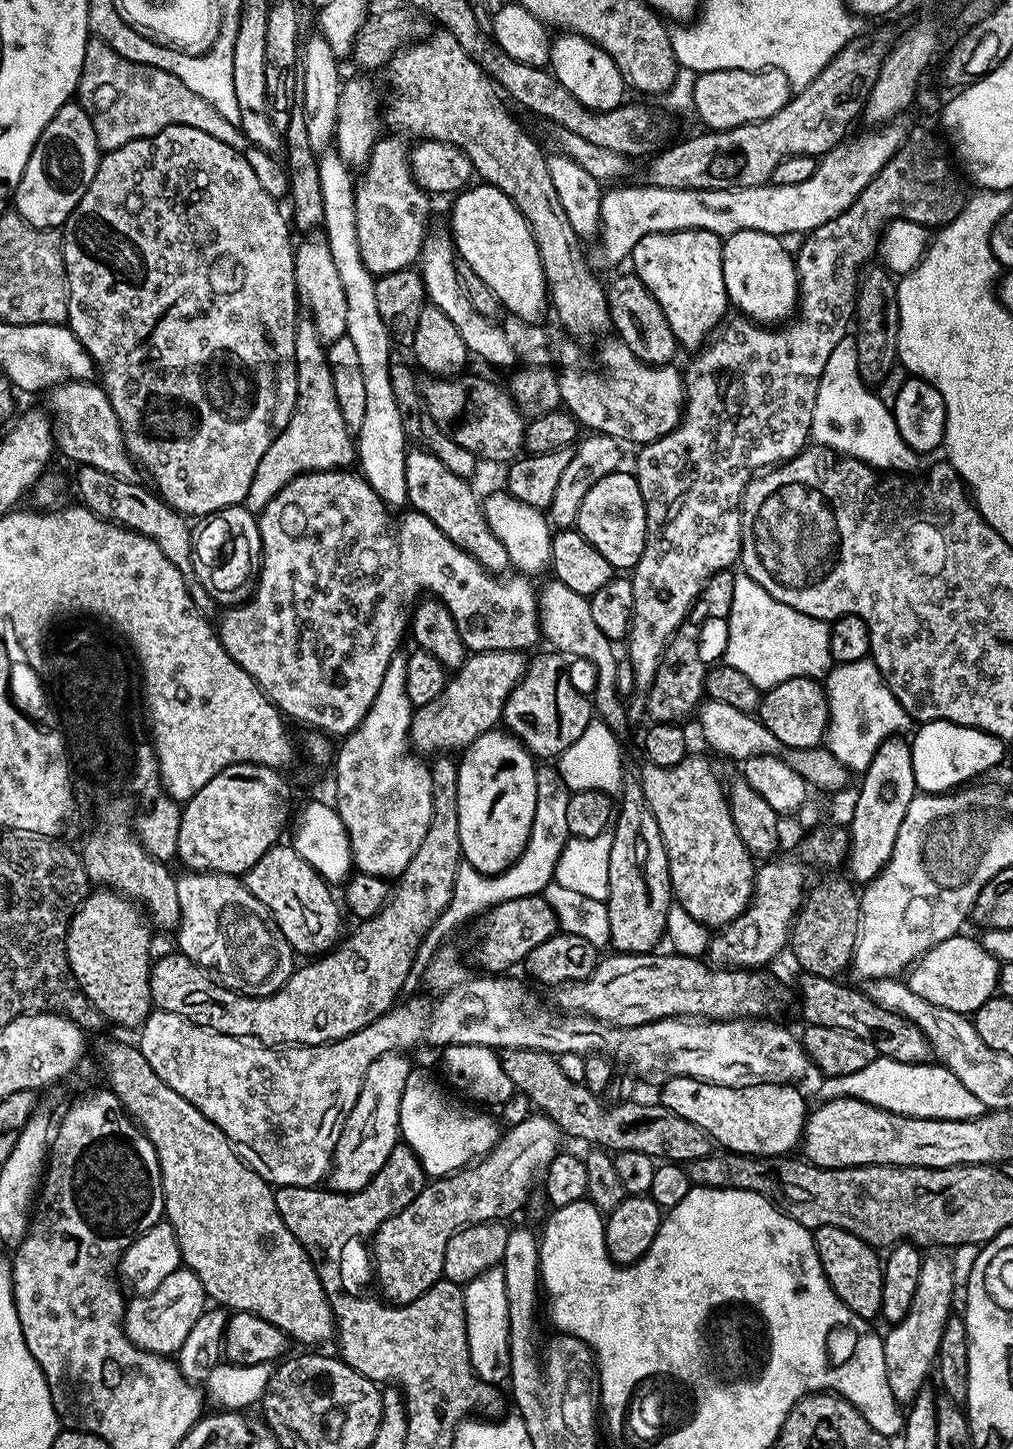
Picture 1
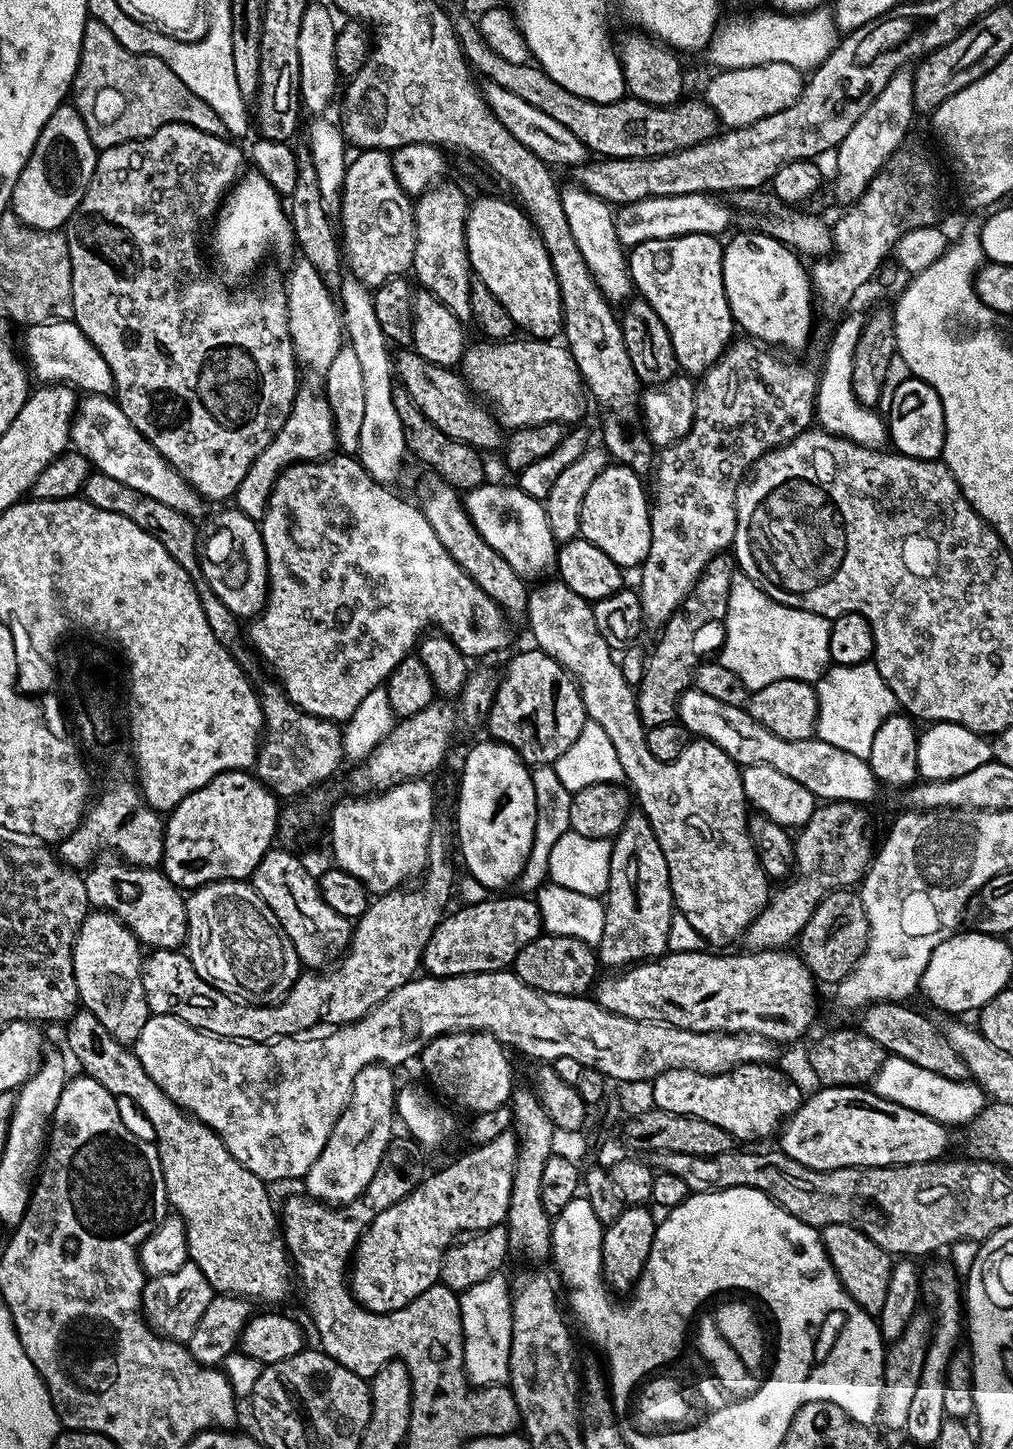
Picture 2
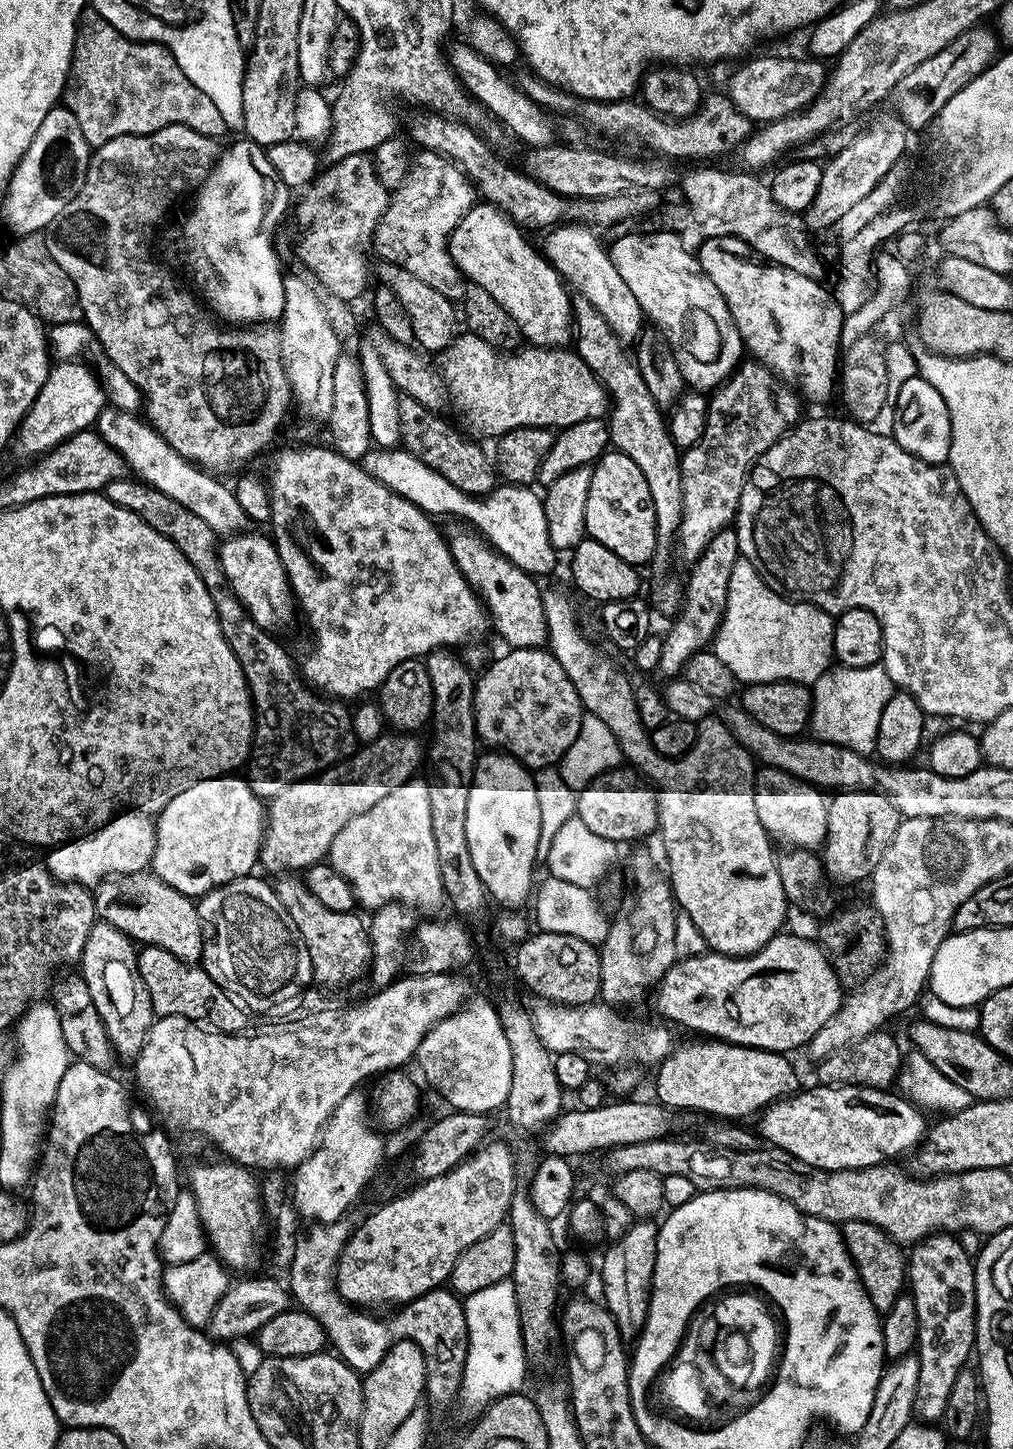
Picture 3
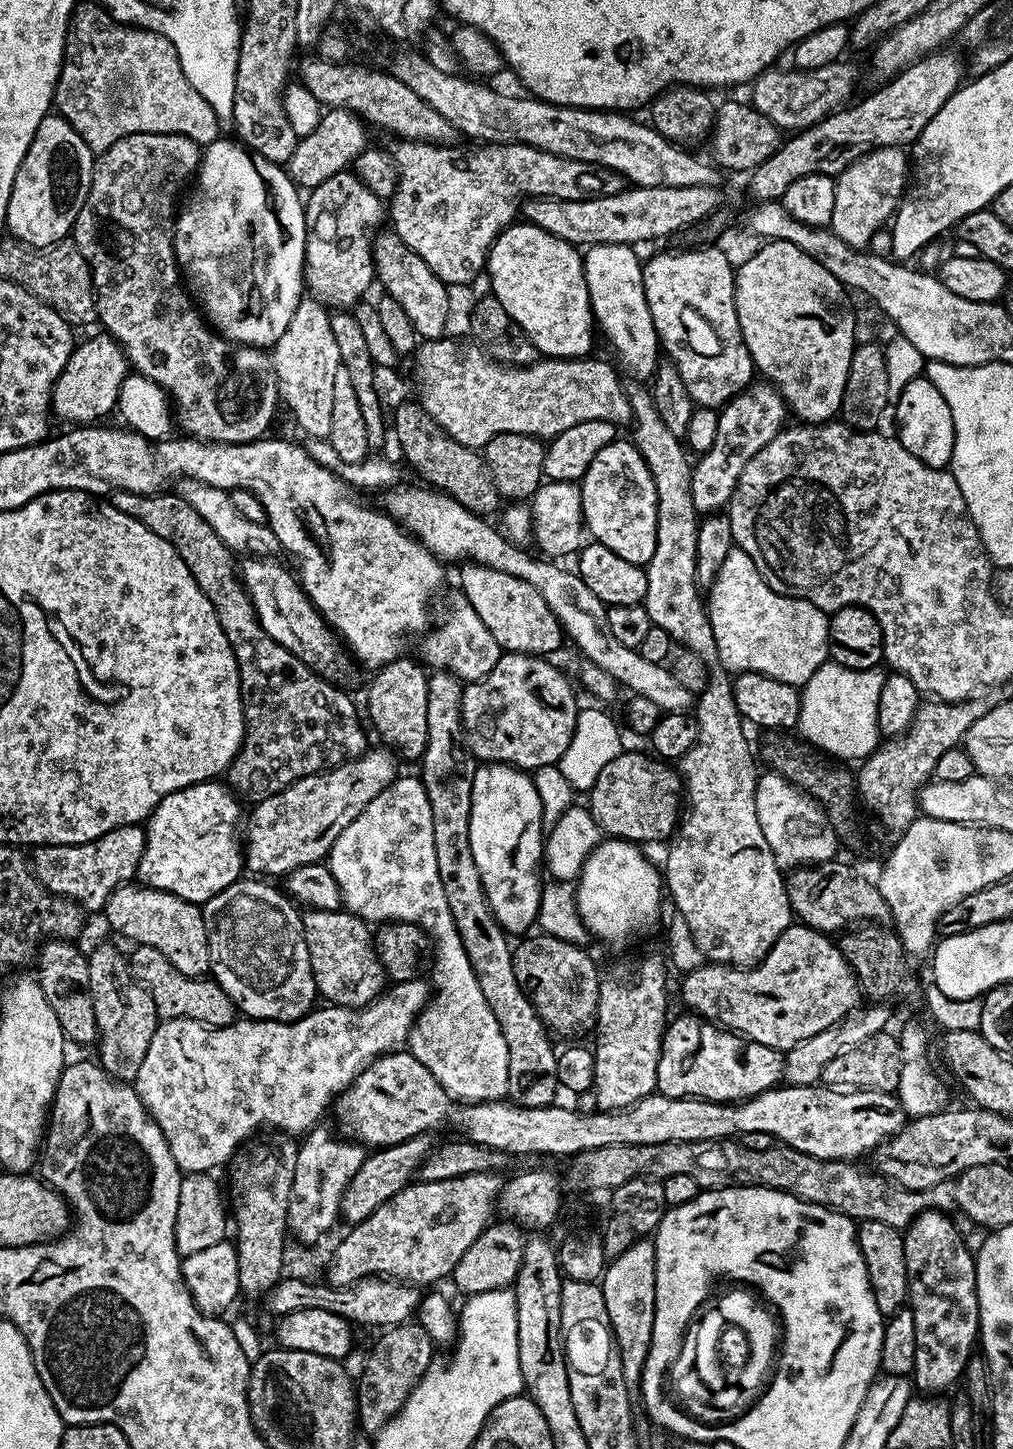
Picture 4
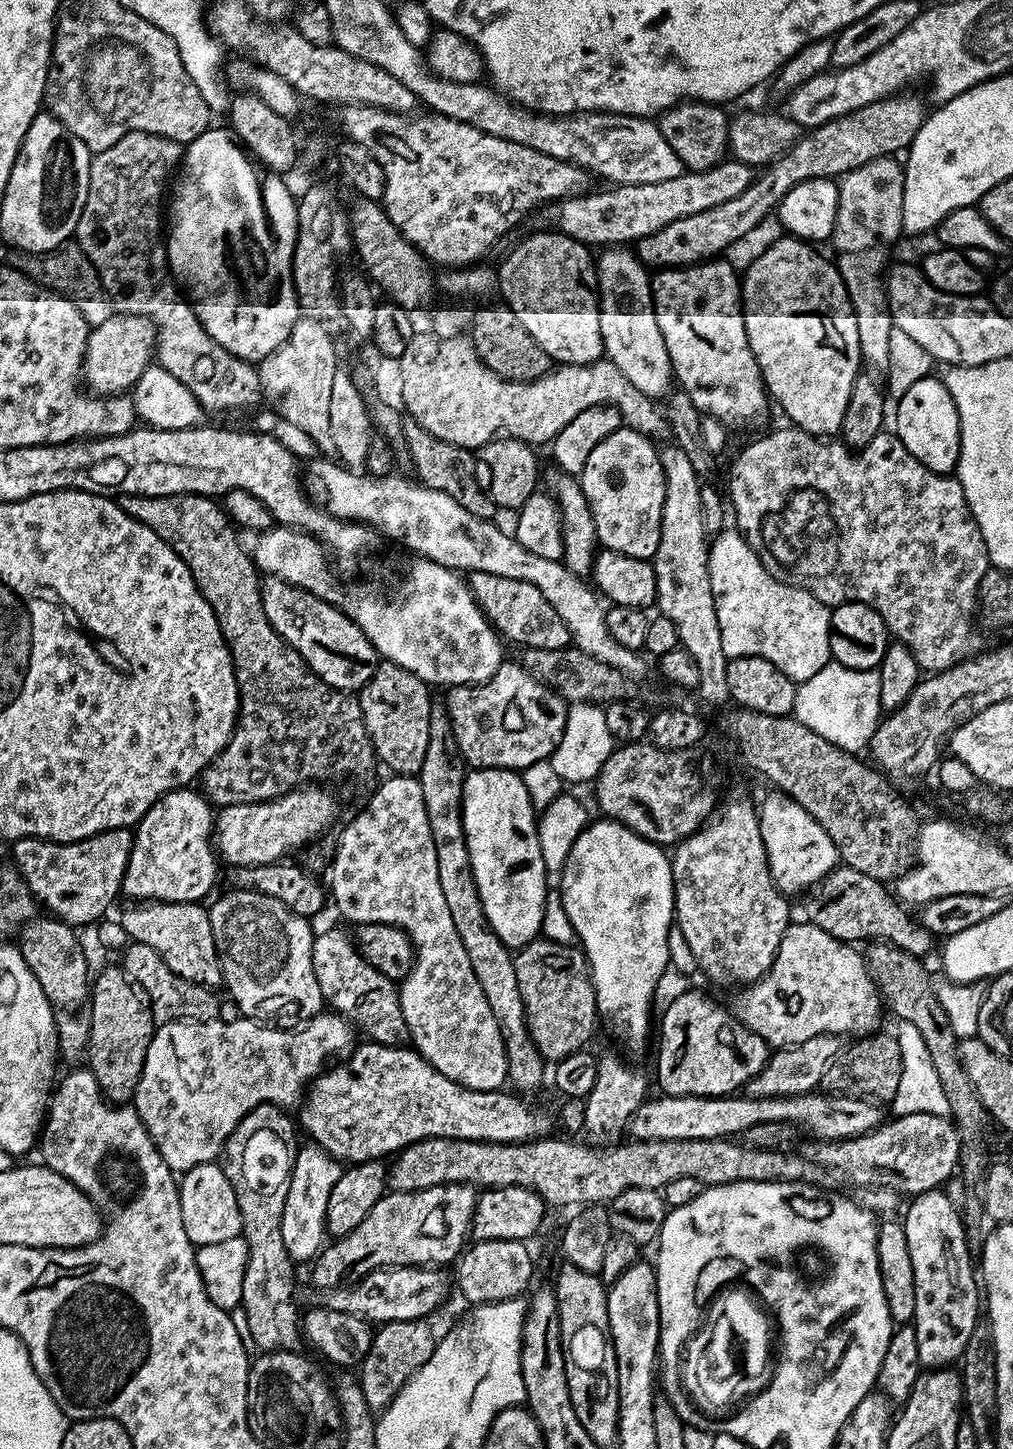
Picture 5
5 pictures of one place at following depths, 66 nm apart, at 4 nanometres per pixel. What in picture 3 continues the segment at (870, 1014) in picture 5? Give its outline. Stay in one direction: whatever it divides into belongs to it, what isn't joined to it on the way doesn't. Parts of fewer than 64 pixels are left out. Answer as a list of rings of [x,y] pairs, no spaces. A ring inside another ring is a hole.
[[[784,935],[773,936],[772,941],[759,952],[743,958],[708,950],[703,955],[677,959],[658,985],[655,993],[657,1010],[666,1019],[692,1032],[705,1032],[708,1035],[705,1037],[716,1042],[742,1044],[746,1048],[761,1048],[781,1054],[792,1054],[795,1048],[803,1049],[840,1008],[842,981],[815,939]]]

